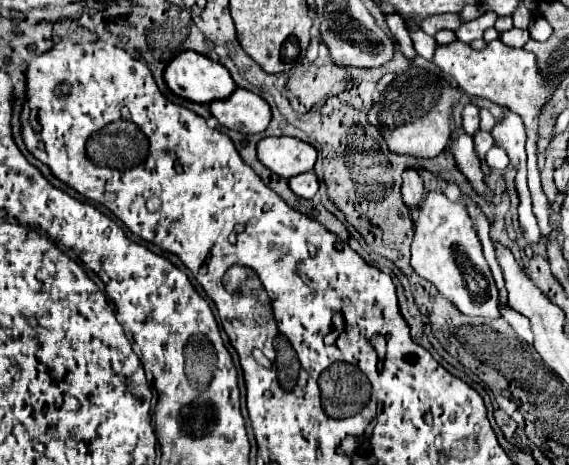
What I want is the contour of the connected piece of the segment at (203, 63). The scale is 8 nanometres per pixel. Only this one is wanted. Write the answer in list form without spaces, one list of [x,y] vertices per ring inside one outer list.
[[[183,51],[167,65],[165,83],[175,95],[185,97],[195,103],[211,103],[217,99],[227,99],[237,89],[233,77],[219,61],[211,61],[209,57],[195,51]]]

